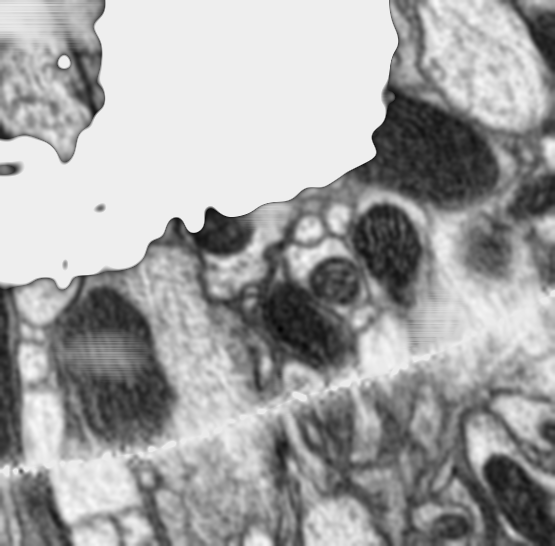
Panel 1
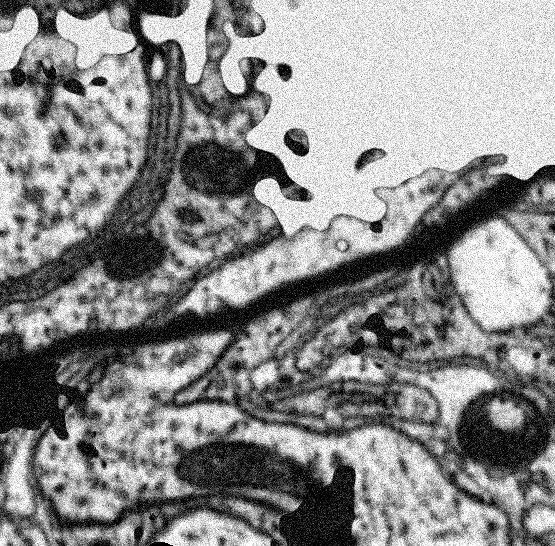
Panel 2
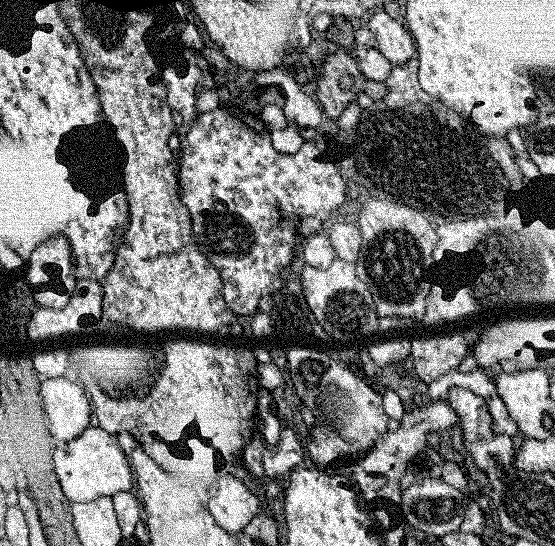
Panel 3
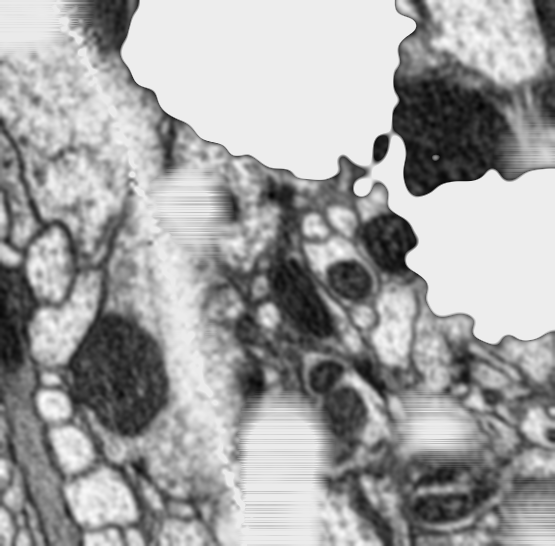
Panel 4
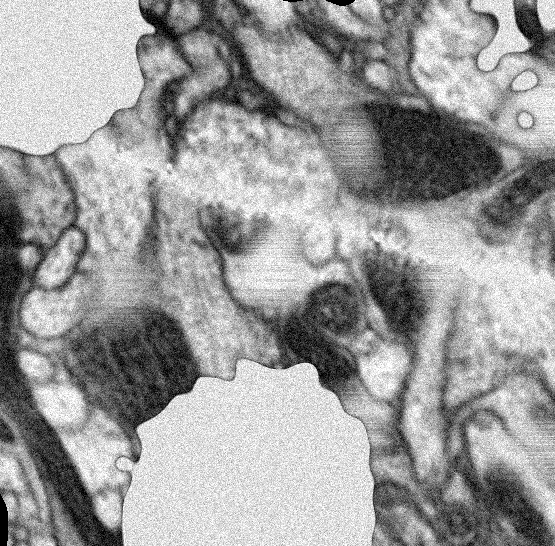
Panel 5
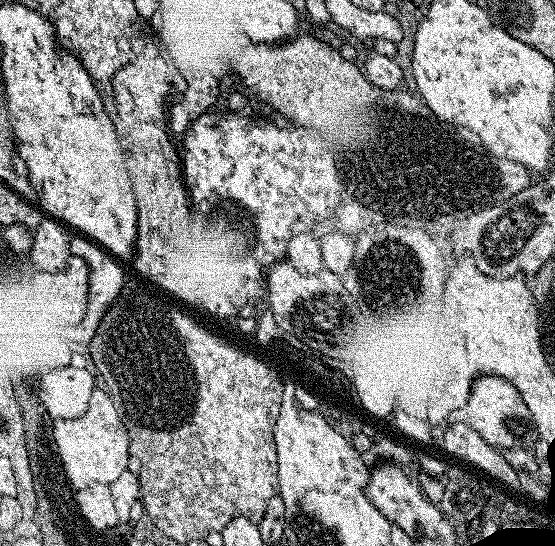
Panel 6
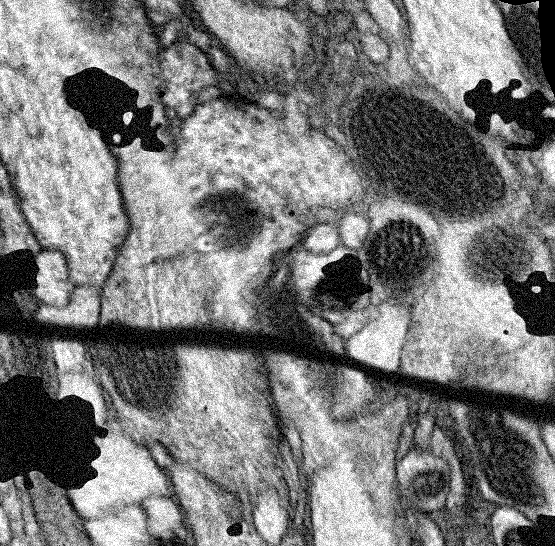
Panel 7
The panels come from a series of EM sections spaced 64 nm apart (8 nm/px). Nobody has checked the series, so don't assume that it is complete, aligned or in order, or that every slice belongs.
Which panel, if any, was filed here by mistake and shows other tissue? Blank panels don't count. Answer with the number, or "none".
2

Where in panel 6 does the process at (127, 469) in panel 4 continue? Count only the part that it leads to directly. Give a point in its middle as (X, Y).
(94, 448)

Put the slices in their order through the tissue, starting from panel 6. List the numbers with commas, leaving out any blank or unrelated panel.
6, 5, 1, 7, 3, 4

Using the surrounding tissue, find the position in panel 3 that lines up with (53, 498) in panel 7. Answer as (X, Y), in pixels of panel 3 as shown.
(44, 475)

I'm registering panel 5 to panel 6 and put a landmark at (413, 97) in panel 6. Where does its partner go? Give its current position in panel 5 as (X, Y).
(412, 97)

